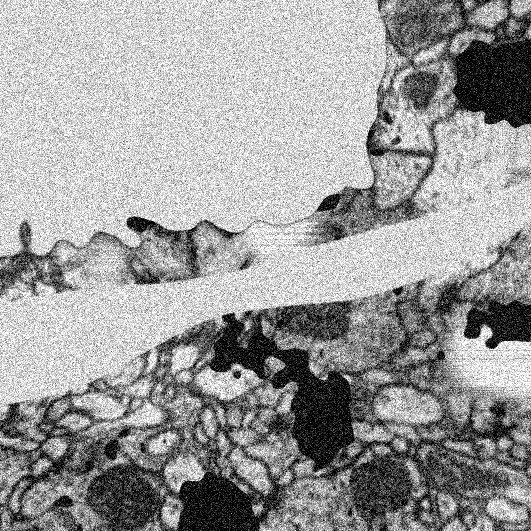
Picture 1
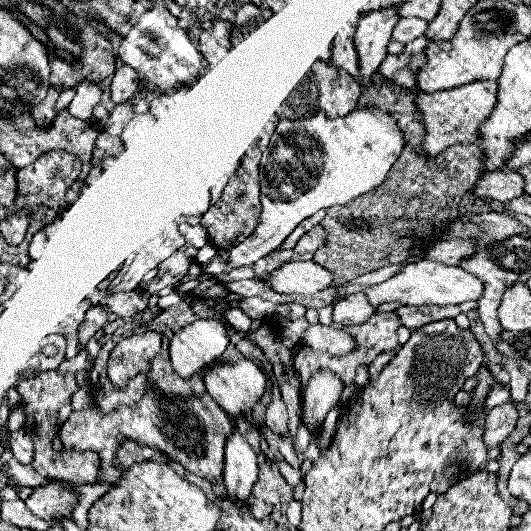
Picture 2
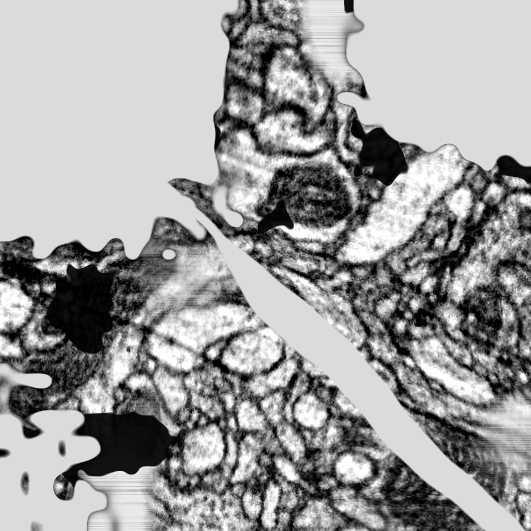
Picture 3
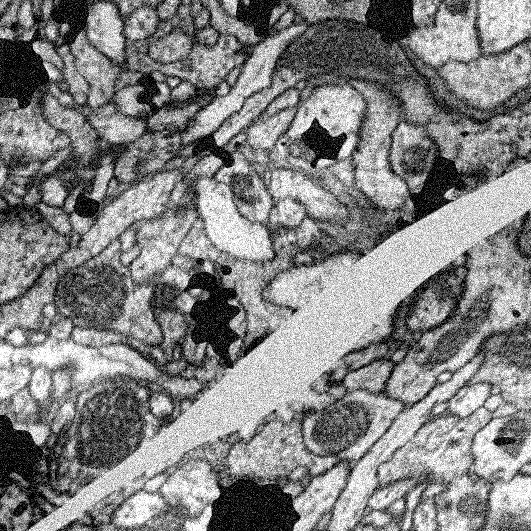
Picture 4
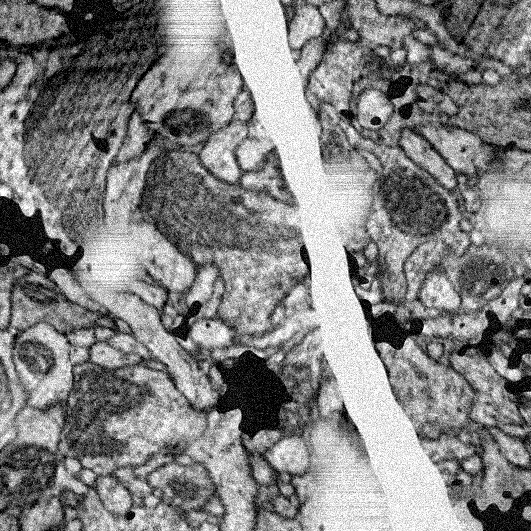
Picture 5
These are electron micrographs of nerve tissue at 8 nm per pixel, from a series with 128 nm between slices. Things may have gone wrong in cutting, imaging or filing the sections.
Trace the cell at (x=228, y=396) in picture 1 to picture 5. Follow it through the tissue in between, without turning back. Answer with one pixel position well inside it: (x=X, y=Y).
(x=161, y=261)

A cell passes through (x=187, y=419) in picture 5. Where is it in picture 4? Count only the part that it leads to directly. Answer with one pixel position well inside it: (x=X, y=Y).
(x=440, y=444)

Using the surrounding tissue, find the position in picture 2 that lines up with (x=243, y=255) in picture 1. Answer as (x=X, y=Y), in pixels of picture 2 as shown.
(x=289, y=221)

